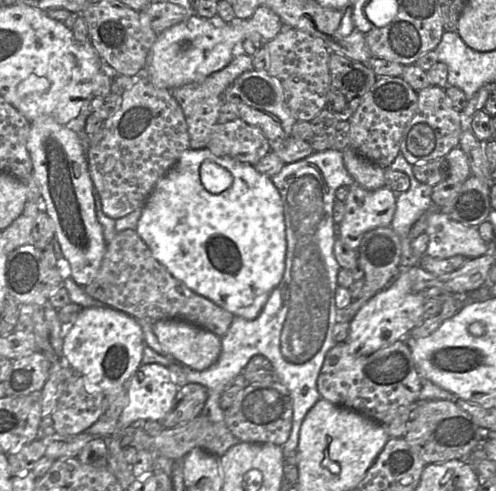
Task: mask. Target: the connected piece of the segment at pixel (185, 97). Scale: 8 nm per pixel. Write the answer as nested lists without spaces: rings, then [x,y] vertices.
[[[246,53],[238,55],[233,57],[227,66],[212,73],[202,82],[186,84],[170,90],[173,98],[177,101],[185,116],[190,139],[190,149],[198,150],[207,147],[212,129],[215,124],[218,123],[220,107],[224,103],[224,91],[241,74],[250,70],[255,70],[253,68],[252,59],[253,56],[249,56]]]

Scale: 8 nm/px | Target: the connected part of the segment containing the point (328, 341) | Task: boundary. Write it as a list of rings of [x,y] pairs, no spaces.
[[[333,149],[314,152],[302,160],[286,164],[270,179],[279,191],[283,203],[287,250],[283,278],[271,292],[260,315],[254,320],[235,316],[229,330],[221,337],[218,360],[202,371],[194,370],[167,356],[168,353],[153,333],[153,324],[138,321],[143,329],[145,345],[165,356],[168,365],[176,362],[184,370],[189,383],[206,387],[207,400],[201,414],[214,426],[220,442],[220,451],[215,454],[218,458],[239,442],[224,422],[220,397],[234,381],[242,380],[244,367],[255,355],[265,356],[272,363],[278,381],[290,392],[293,424],[288,440],[282,445],[284,458],[297,451],[301,425],[309,410],[321,398],[317,379],[325,356],[337,344],[333,339],[333,328],[337,323],[335,293],[341,267],[334,256],[336,236],[333,206],[337,189],[342,186],[350,187],[355,181],[343,164],[342,151]]]

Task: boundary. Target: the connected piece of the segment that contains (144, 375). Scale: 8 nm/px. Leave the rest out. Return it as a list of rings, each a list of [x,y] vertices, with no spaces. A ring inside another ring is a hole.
[[[157,363],[141,364],[127,381],[127,403],[117,420],[117,428],[142,424],[146,420],[161,422],[170,411],[177,391],[168,367]]]

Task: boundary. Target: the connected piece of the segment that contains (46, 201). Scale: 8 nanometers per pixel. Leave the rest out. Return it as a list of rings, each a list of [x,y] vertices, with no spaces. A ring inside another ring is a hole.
[[[36,119],[30,122],[27,150],[42,194],[42,207],[54,223],[54,238],[68,263],[66,275],[85,287],[100,269],[106,242],[96,215],[94,184],[82,140],[76,132],[52,119]]]

